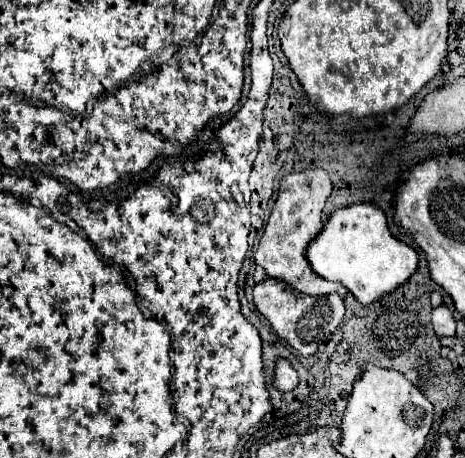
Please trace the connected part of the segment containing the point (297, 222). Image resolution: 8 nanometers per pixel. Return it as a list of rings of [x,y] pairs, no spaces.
[[[311,168],[311,170],[287,174],[281,180],[277,202],[275,202],[273,212],[263,228],[261,242],[255,250],[255,264],[259,264],[267,272],[269,278],[277,278],[277,280],[285,282],[287,286],[291,286],[293,290],[297,290],[301,294],[309,294],[309,296],[325,296],[331,292],[337,292],[337,294],[345,292],[345,288],[341,284],[321,280],[321,276],[317,276],[309,268],[309,262],[305,260],[305,248],[317,236],[317,232],[321,232],[321,226],[323,226],[321,212],[323,212],[323,206],[331,194],[331,190],[333,190],[331,180],[323,168]]]

